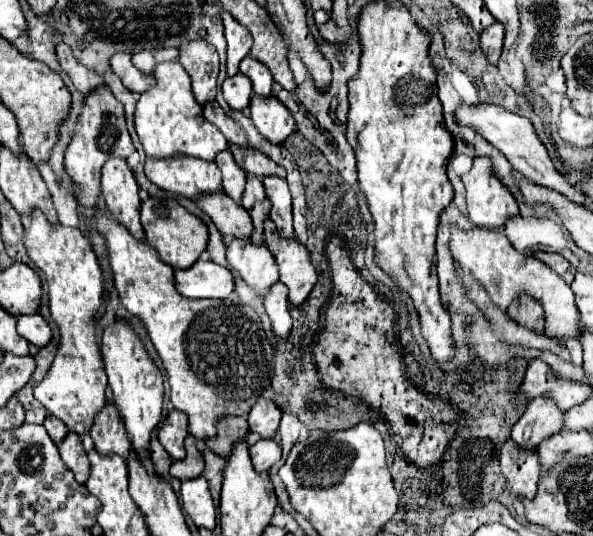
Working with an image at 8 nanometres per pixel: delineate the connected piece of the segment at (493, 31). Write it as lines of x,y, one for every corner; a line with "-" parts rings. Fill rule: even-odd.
493,23
491,27
487,27
487,31
481,33
481,49
487,55
491,65
497,65
497,61
501,57
503,35
505,35
505,29
501,23

